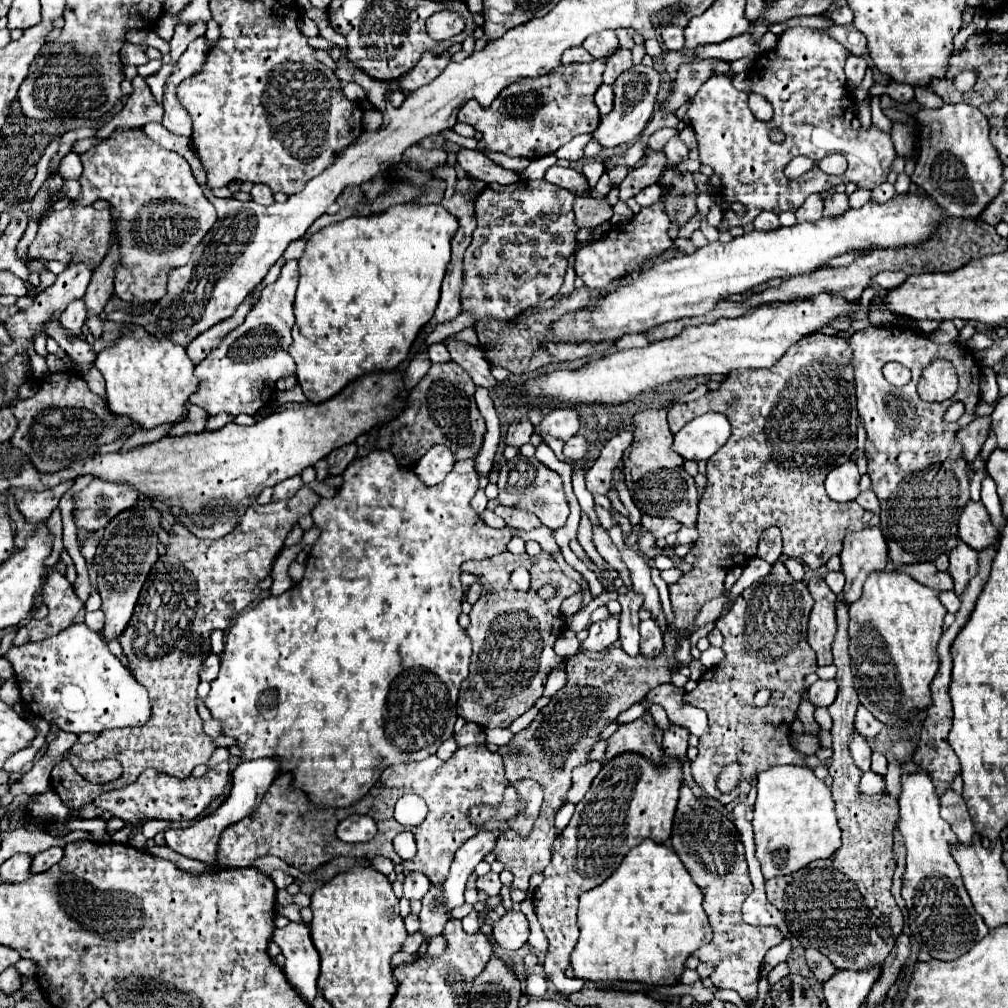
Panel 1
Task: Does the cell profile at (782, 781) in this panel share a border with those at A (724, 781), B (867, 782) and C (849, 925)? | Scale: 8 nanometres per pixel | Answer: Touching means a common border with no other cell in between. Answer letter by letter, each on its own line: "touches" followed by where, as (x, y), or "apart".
A: apart
B: apart
C: touches (820, 858)

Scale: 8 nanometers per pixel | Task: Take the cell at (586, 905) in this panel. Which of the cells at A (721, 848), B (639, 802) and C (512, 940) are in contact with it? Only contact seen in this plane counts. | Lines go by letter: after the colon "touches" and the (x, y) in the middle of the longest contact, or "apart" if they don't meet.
A: touches (702, 899)
B: touches (601, 884)
C: apart

